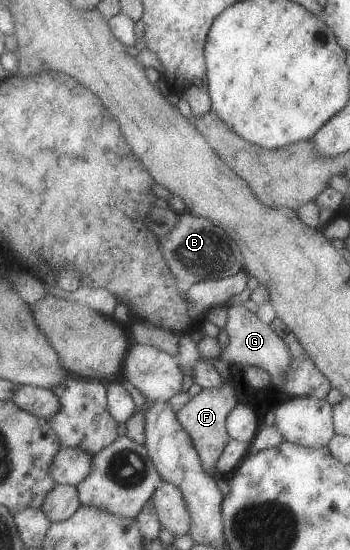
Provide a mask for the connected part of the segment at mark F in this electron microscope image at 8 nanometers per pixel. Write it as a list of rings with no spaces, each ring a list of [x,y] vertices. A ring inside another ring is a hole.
[[[215,359],[213,364],[222,373],[222,387],[216,389],[202,389],[202,391],[190,398],[190,401],[178,411],[178,421],[182,423],[184,429],[191,434],[195,441],[196,449],[199,450],[200,457],[204,463],[204,469],[208,469],[209,473],[219,475],[218,472],[213,472],[212,469],[217,469],[224,450],[227,448],[228,443],[232,440],[228,431],[227,417],[234,411],[238,405],[238,395],[234,391],[234,383],[232,382],[232,375],[230,374],[230,363]]]

